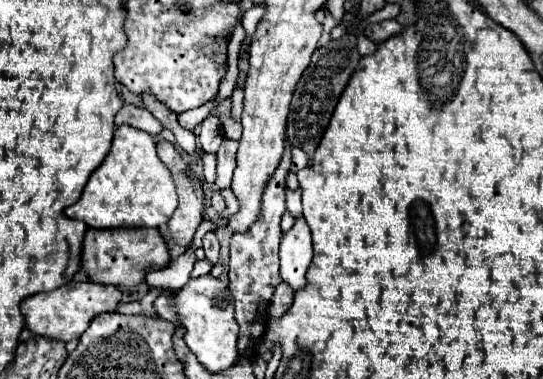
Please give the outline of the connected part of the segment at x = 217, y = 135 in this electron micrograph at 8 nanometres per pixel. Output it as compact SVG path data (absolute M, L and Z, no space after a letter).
M210 115L200 125L198 141L206 153L216 153L222 141L222 119L218 115Z

